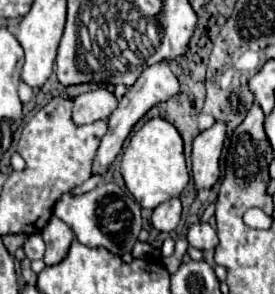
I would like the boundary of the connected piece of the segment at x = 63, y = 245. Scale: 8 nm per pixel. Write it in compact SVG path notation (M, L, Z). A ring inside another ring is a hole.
M52 216L52 220L44 226L44 230L40 234L42 234L44 242L46 242L44 264L46 266L60 264L60 260L64 260L72 240L74 240L72 228L68 228L68 224L64 224L62 220L56 220L56 216Z

